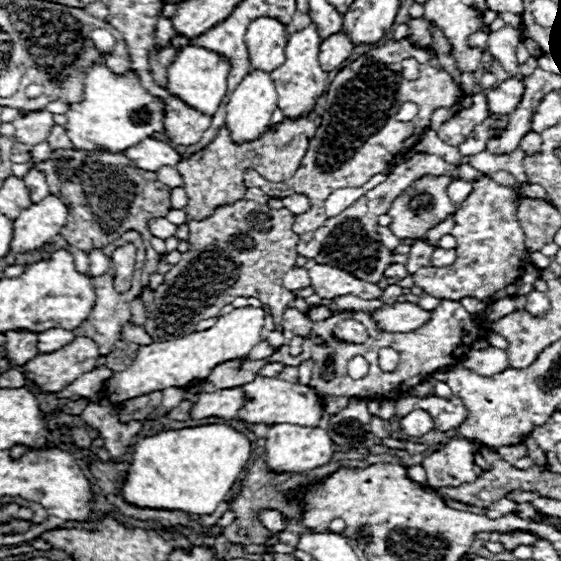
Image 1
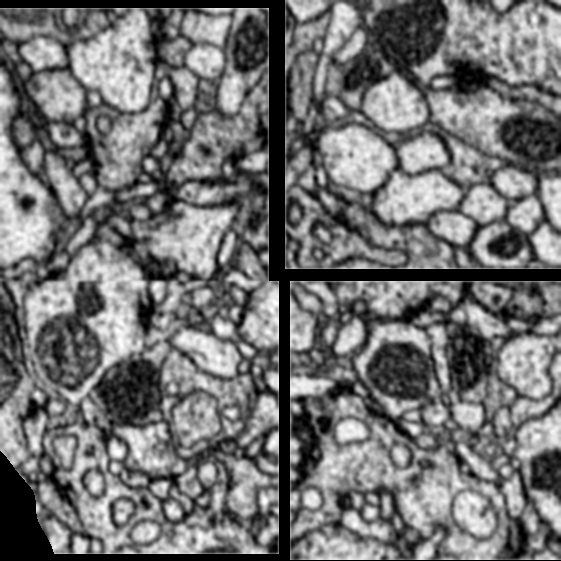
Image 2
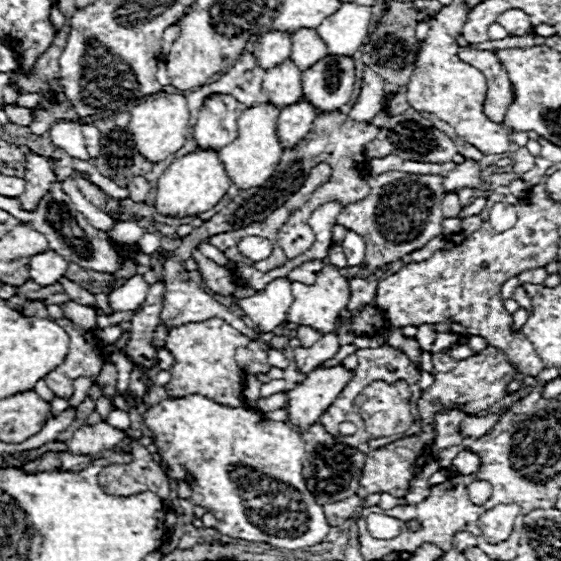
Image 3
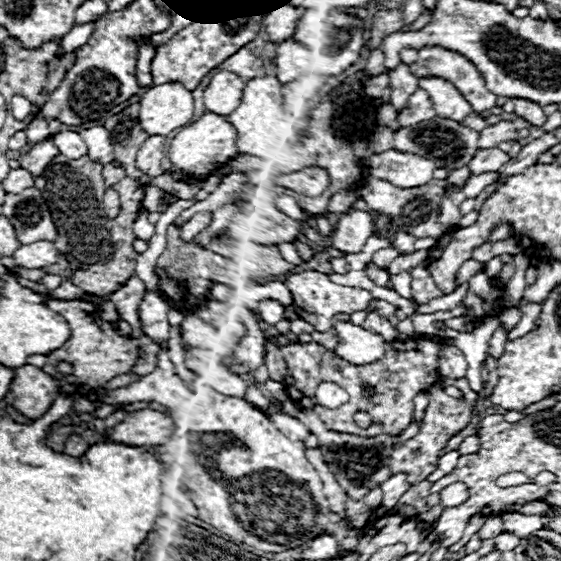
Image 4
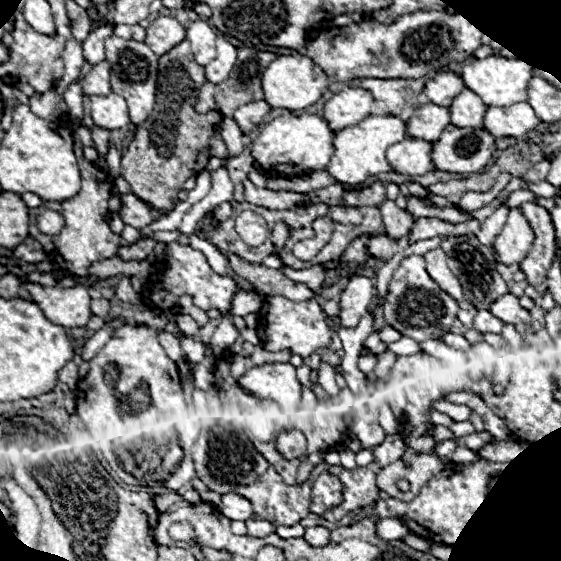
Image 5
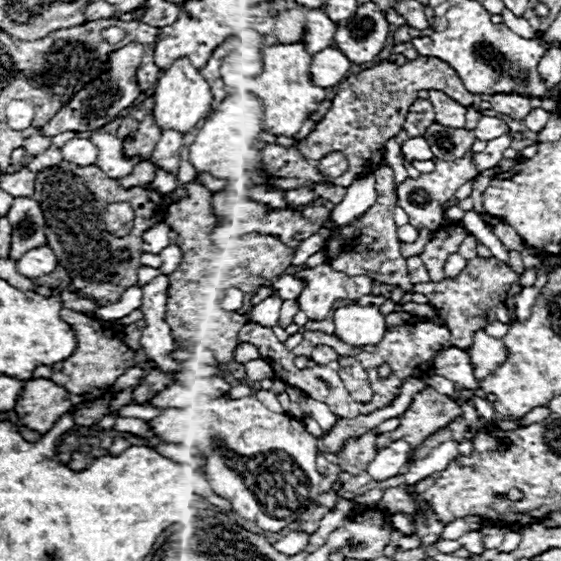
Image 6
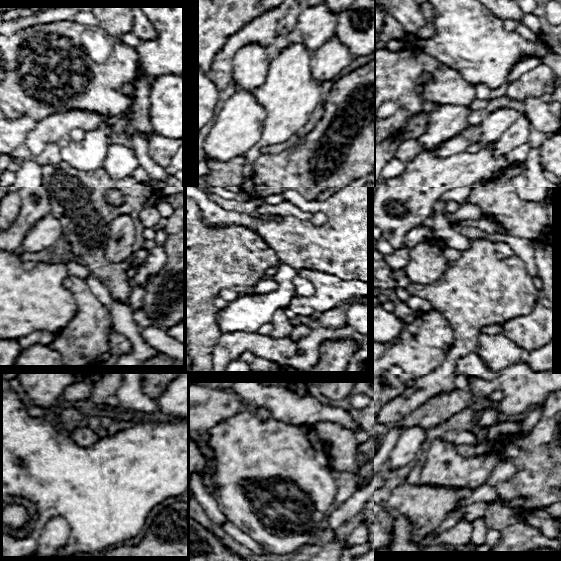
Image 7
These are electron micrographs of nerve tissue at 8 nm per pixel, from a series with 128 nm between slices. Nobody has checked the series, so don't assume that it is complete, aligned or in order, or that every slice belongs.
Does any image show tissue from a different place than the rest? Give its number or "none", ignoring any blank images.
none

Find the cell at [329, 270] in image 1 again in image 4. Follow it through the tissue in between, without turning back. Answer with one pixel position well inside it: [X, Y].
[317, 297]

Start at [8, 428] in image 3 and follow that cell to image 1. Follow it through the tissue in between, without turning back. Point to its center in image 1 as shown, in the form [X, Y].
[53, 372]

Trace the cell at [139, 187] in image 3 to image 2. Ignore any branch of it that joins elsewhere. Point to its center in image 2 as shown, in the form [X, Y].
[333, 110]

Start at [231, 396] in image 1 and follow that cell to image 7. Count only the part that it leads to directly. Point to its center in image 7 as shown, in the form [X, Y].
[194, 408]

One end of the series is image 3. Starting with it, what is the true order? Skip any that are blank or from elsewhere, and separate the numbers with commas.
3, 2, 5, 4, 6, 7, 1

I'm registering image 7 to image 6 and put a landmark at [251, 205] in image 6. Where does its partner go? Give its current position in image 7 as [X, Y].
[231, 212]

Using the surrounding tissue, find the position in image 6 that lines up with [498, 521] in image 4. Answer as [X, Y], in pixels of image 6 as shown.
[501, 538]

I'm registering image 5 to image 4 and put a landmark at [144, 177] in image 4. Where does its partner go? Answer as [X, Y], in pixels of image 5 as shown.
[242, 127]

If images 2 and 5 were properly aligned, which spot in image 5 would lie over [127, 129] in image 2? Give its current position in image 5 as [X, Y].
[72, 215]

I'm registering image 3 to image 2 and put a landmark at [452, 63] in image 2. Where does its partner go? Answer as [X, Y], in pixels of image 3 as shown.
[147, 52]

